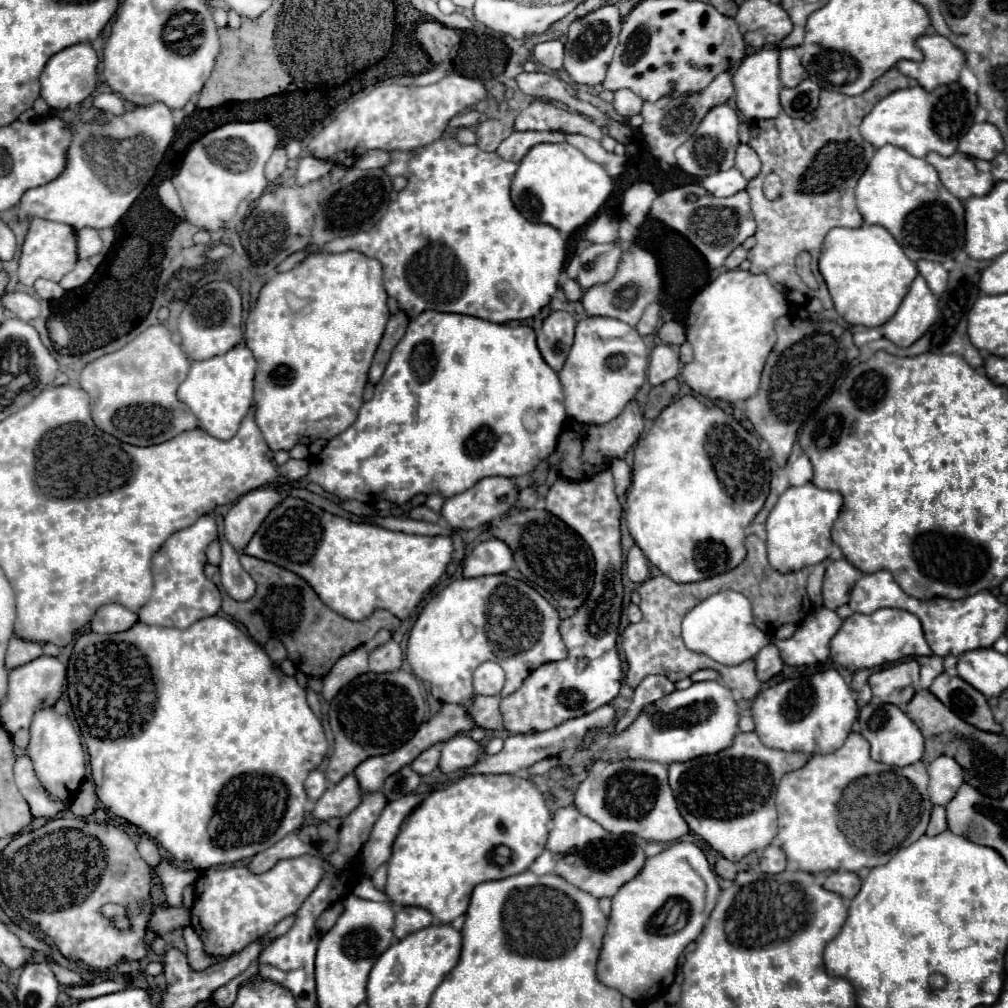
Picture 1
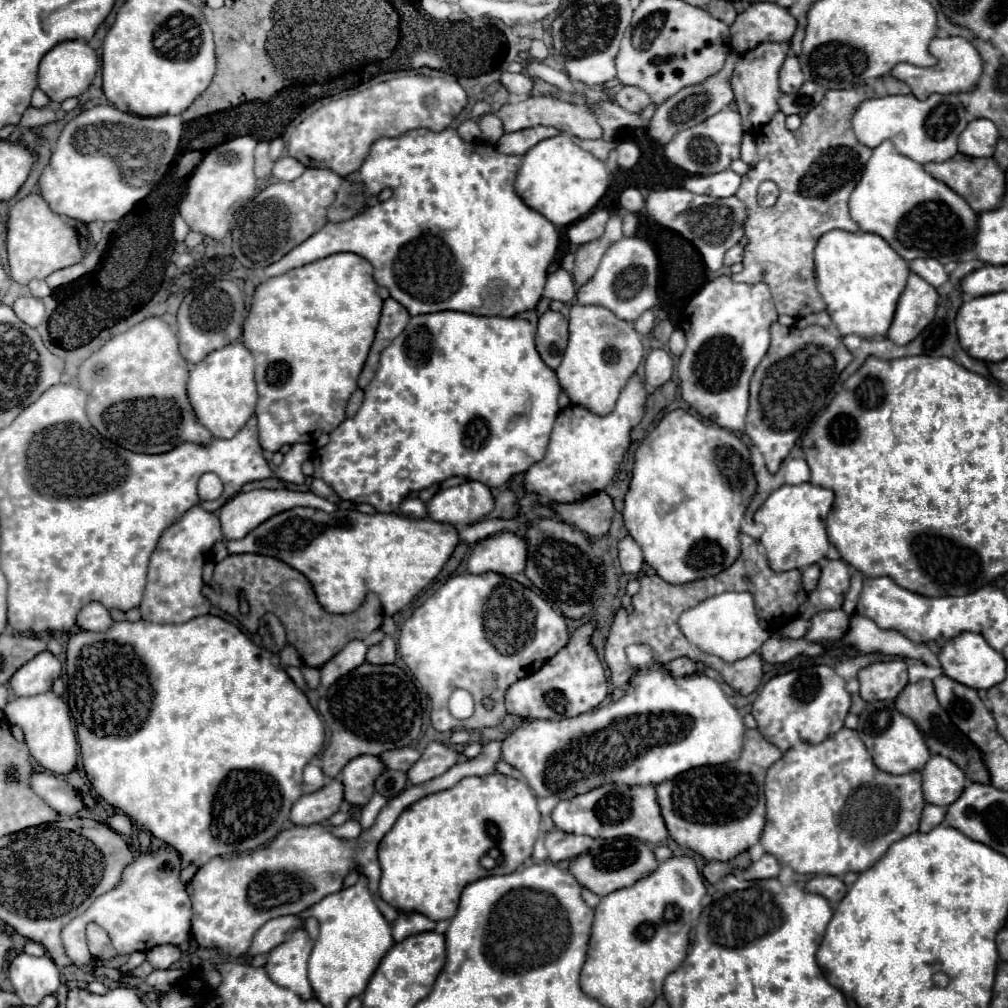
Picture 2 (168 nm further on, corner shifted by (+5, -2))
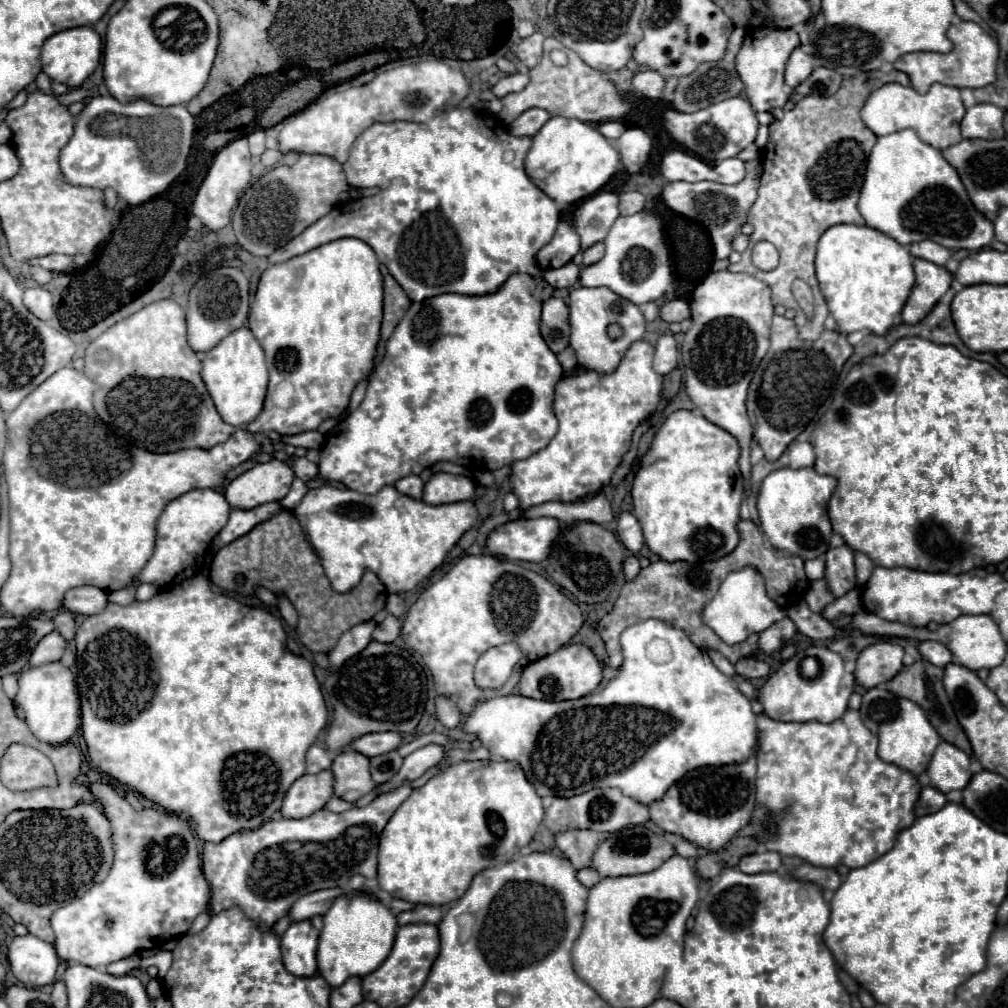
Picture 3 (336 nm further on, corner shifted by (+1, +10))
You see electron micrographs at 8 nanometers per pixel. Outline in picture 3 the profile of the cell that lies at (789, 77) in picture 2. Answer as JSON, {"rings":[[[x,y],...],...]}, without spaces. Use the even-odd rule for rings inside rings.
{"rings":[[[795,48],[795,52],[789,56],[787,60],[787,68],[785,68],[785,82],[795,88],[797,84],[801,84],[803,80],[807,80],[807,76],[813,72],[813,58],[809,54],[805,54],[801,48]]]}

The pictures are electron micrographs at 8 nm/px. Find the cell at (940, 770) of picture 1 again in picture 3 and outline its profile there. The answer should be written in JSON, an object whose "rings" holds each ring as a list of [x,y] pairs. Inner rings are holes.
{"rings":[[[941,742],[929,762],[927,776],[931,786],[939,788],[943,794],[949,794],[951,790],[963,790],[973,776],[971,760],[963,750]]]}

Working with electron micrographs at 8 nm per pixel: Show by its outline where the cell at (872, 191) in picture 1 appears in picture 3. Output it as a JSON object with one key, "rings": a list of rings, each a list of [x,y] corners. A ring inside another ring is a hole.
{"rings":[[[899,130],[877,138],[877,144],[869,154],[865,182],[859,194],[859,212],[867,226],[881,230],[903,246],[933,240],[949,250],[981,250],[993,240],[993,222],[973,206],[955,168],[943,158],[941,150],[921,142],[913,130]]]}

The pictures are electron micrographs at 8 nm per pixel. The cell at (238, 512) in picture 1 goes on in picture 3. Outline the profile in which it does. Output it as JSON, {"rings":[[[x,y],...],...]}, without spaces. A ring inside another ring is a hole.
{"rings":[[[279,460],[257,464],[237,476],[225,488],[225,500],[231,508],[255,508],[267,502],[279,502],[293,484],[293,470]]]}

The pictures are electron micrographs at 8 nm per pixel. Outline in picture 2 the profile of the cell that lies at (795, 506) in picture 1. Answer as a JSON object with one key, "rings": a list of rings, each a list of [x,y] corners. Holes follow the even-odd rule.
{"rings":[[[797,484],[797,486],[781,486],[777,488],[775,492],[771,492],[767,496],[767,500],[757,508],[753,520],[755,524],[761,528],[761,546],[765,548],[765,554],[767,554],[767,560],[769,560],[769,566],[775,570],[775,572],[787,572],[787,570],[803,570],[811,564],[817,564],[819,560],[825,558],[827,554],[827,548],[829,548],[829,540],[827,540],[827,532],[825,532],[825,518],[827,518],[827,512],[831,510],[833,506],[833,492],[827,490],[827,488],[821,488],[821,486],[815,486],[815,484]]]}

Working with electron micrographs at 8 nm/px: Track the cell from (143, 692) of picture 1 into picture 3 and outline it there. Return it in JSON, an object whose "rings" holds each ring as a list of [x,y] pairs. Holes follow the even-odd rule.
{"rings":[[[199,574],[177,588],[163,590],[155,594],[147,602],[133,602],[129,606],[107,604],[101,614],[87,616],[75,634],[77,644],[77,688],[81,698],[81,730],[87,742],[91,762],[105,772],[107,776],[115,778],[119,784],[129,786],[129,790],[145,796],[163,812],[171,812],[177,816],[185,816],[193,822],[195,834],[201,842],[221,842],[227,836],[241,832],[241,830],[255,830],[275,812],[281,810],[287,788],[305,774],[305,754],[309,746],[315,742],[319,732],[327,724],[327,706],[319,688],[319,682],[313,674],[313,666],[309,660],[295,656],[285,646],[285,630],[281,622],[271,616],[263,608],[249,608],[239,604],[237,600],[215,594],[209,588],[207,576]]]}

